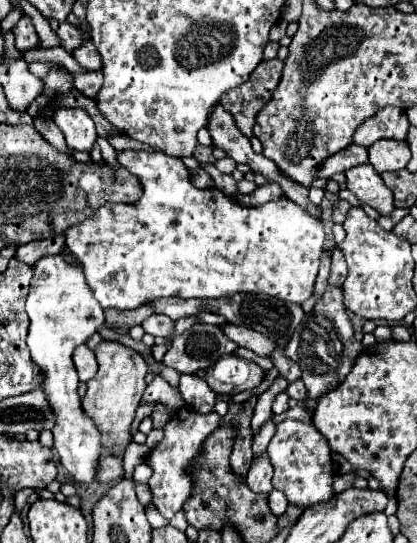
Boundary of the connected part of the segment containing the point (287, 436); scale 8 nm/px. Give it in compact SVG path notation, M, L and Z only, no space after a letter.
M283 421L277 425L277 431L267 447L269 459L273 463L273 487L283 491L289 505L295 505L299 509L307 509L309 505L321 503L331 499L333 493L333 479L335 479L335 469L329 445L325 443L325 437L317 431L317 427L299 423L299 421Z

